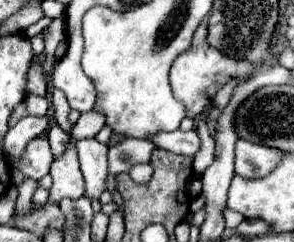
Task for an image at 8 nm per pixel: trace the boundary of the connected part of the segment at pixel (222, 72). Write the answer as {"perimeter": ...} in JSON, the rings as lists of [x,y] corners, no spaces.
{"perimeter":[[[201,42],[199,46],[191,44],[185,52],[179,54],[179,58],[175,58],[169,72],[173,92],[179,100],[183,100],[189,118],[197,118],[205,110],[205,106],[213,100],[215,92],[235,76],[237,76],[237,60],[225,56],[221,50],[213,48],[207,42]]]}

